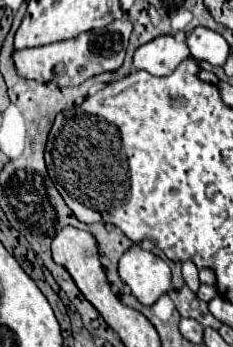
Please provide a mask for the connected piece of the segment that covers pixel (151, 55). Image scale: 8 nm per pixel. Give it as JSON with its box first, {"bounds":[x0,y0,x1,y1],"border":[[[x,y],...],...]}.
{"bounds":[133,35,189,77],"border":[[[171,35],[157,37],[135,51],[133,65],[155,77],[171,75],[175,67],[189,57],[189,47],[185,41],[177,41]]]}

